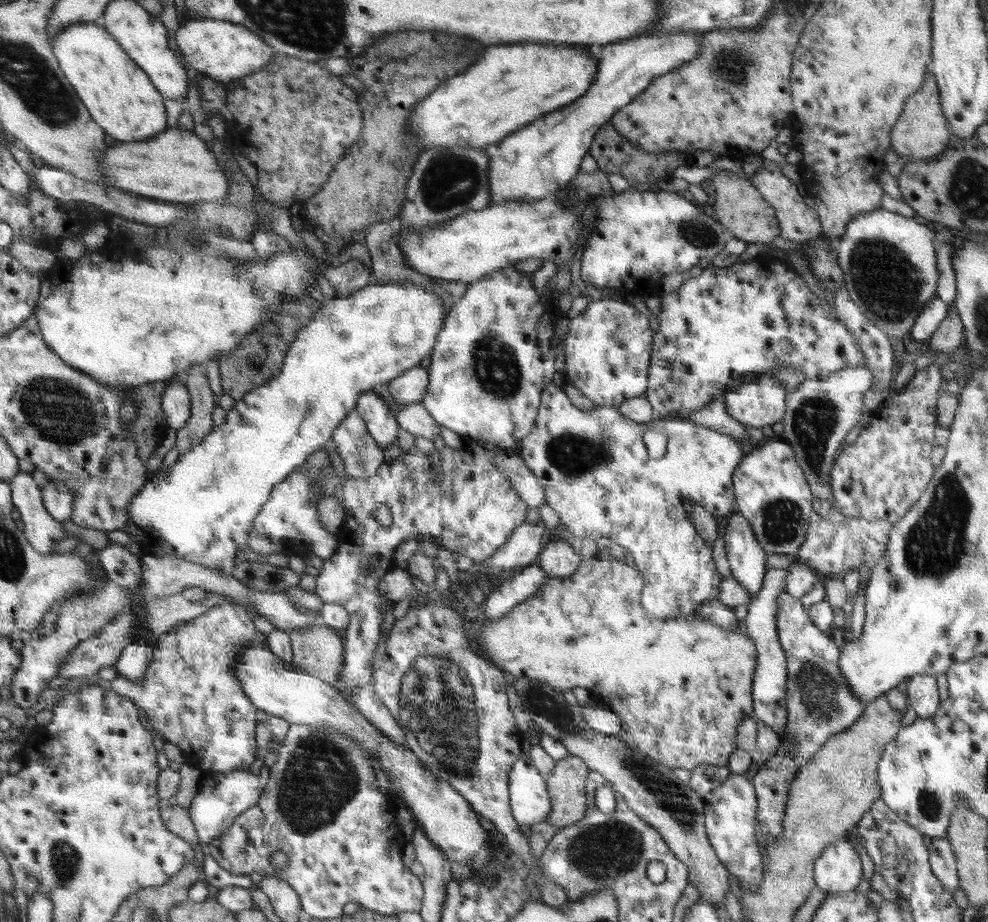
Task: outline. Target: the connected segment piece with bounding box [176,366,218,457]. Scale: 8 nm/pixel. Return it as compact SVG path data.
M192 366L185 372L193 396L193 418L177 433L176 447L180 457L192 452L212 434L215 426L217 396L208 380L205 366Z

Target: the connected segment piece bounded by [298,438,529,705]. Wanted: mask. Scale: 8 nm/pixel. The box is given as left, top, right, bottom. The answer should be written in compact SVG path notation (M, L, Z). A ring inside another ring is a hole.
M466 438L463 448L458 451L446 446L440 451L435 448L430 454L424 454L415 446L410 453L402 452L390 463L384 461L374 476L361 479L347 475L341 483L332 468L326 448L314 451L302 466L298 467L298 469L308 469L317 477L320 468L317 489L321 500L326 495L336 495L345 512L342 528L336 532L337 551L332 558L323 561L320 574L315 577L315 593L321 598L321 602L341 604L349 612L349 625L344 629L345 667L342 668L342 676L339 676L336 687L343 698L352 705L354 704L351 700L351 690L359 686L369 686L373 680L373 654L377 650L377 642L381 639L380 628L382 628L380 626L382 620L378 620L378 606L382 602L383 605L388 604L393 608L396 605L394 600L390 600L378 590L378 583L390 568L396 548L410 536L415 536L415 541L419 542L416 552L424 553L430 560L435 558L440 549L448 549L455 556L468 556L476 564L480 564L494 555L497 548L507 543L516 528L527 521L526 512L529 506L518 496L504 474L493 465L492 459L498 449L505 448L478 438ZM379 504L385 504L390 509L392 524L384 526L373 518L373 510Z

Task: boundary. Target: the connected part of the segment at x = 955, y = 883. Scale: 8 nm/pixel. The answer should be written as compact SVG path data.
M947 837L927 840L928 860L931 864L934 876L942 883L942 886L954 894L959 886L959 874L955 857Z

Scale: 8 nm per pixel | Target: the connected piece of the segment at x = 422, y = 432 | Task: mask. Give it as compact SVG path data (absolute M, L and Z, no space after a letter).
M420 403L401 405L402 409L398 410L398 424L402 425L404 430L416 436L425 436L433 440L440 434L440 426L427 413L424 405Z

